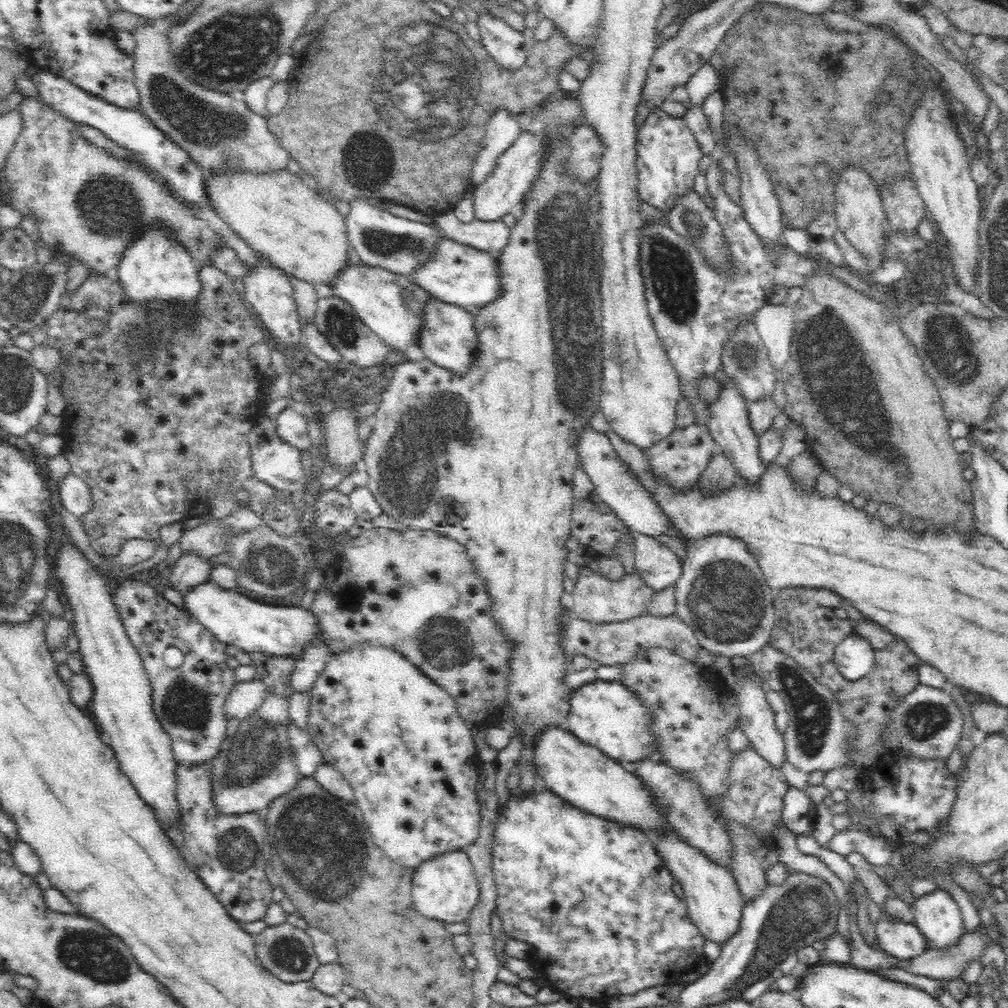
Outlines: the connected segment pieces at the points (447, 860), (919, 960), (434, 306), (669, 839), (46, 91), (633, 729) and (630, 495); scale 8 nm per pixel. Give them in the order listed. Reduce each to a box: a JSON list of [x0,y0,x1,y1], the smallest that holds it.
[[411,849,479,923],[899,918,1004,980],[414,295,476,374],[651,824,742,944],[22,64,207,205],[568,679,654,766],[578,426,686,557]]

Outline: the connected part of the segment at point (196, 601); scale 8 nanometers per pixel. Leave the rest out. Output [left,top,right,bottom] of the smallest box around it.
[182,579,318,654]

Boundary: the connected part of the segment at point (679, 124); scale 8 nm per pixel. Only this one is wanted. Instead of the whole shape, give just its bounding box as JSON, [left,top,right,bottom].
[635,108,703,212]

